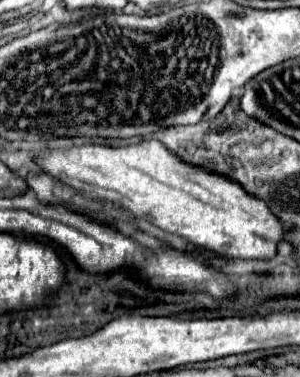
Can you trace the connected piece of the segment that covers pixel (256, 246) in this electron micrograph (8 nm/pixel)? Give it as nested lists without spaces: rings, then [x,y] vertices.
[[[146,139],[134,145],[122,147],[106,147],[106,145],[82,145],[70,149],[46,149],[36,155],[36,165],[56,177],[58,181],[70,185],[76,191],[90,193],[100,201],[110,201],[122,205],[126,211],[134,213],[138,219],[146,219],[158,225],[164,231],[176,233],[190,241],[192,245],[218,253],[230,259],[274,259],[278,255],[278,245],[284,241],[282,221],[268,209],[268,205],[250,195],[240,183],[220,175],[216,171],[208,171],[206,167],[192,165],[164,147],[158,139]]]

